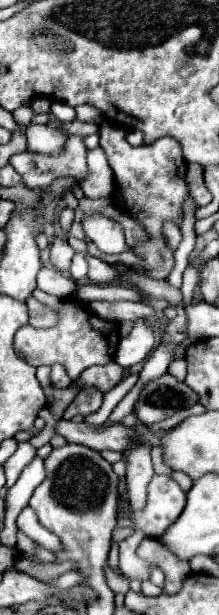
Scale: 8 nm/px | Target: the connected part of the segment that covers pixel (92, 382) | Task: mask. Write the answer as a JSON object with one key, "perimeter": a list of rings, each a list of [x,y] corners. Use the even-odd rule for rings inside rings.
{"perimeter":[[[118,363],[98,365],[98,367],[86,369],[76,381],[72,381],[72,385],[78,385],[82,389],[96,387],[96,389],[102,389],[106,393],[108,389],[112,389],[114,385],[118,385],[122,381],[122,373],[124,373],[124,369]]]}

